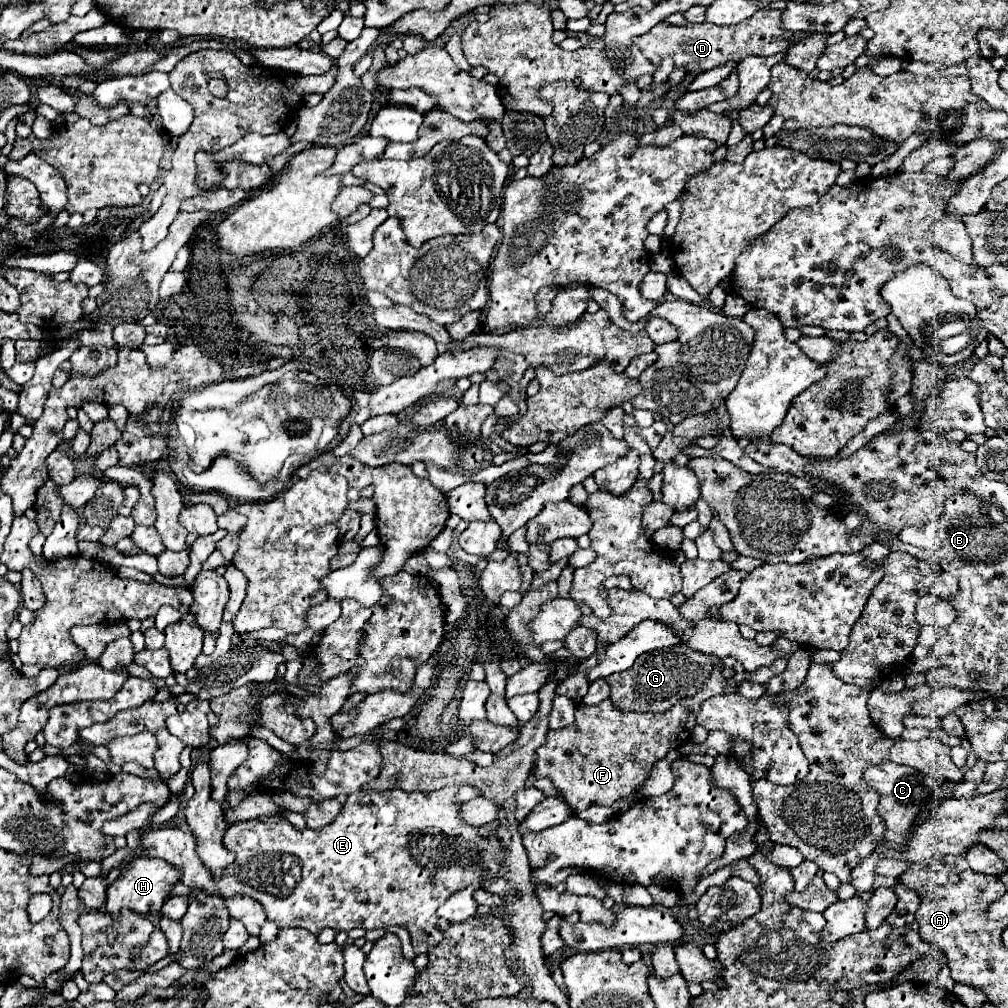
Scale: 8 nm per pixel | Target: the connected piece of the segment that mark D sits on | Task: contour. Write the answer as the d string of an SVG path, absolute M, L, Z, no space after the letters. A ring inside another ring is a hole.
M761 8L751 18L747 18L741 24L735 26L717 26L717 24L685 24L685 26L673 26L667 22L655 24L647 34L637 36L635 44L643 52L643 56L659 66L665 56L673 58L677 68L683 68L687 74L697 76L707 70L725 66L727 62L741 62L747 56L773 56L779 52L787 52L793 44L809 36L809 32L783 32L781 28L781 14L783 10L771 10Z

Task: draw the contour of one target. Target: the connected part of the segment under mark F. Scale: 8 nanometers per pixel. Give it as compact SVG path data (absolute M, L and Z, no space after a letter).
M715 664L709 682L695 696L679 700L675 708L663 714L621 712L611 704L611 700L603 700L597 706L579 704L575 722L567 728L551 730L547 734L547 742L537 750L535 776L549 778L577 812L587 810L589 804L611 806L615 800L629 796L641 782L645 782L651 768L663 760L669 750L679 748L687 738L691 738L701 704L711 696L723 694L727 684L723 668Z

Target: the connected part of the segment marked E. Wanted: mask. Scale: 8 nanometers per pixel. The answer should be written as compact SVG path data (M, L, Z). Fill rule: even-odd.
M445 786L445 788L439 788L439 790L433 790L433 792L403 792L399 788L395 790L387 790L387 792L355 792L347 798L343 810L339 812L339 816L329 824L329 826L323 826L323 828L303 828L303 830L297 830L293 824L289 824L285 818L281 816L273 816L273 818L255 818L255 820L247 820L247 822L237 822L233 826L227 828L225 832L225 838L223 838L223 846L235 854L235 862L227 866L227 872L223 872L223 876L219 876L219 880L215 880L215 876L211 876L211 872L207 872L207 868L203 868L203 862L199 860L197 852L195 852L195 836L191 836L189 832L183 832L179 828L159 828L159 830L151 830L147 834L141 836L141 846L147 848L147 858L163 858L165 862L169 862L173 868L179 868L179 872L183 874L181 876L181 882L193 890L203 890L207 894L213 894L213 896L219 896L219 898L231 898L231 896L249 896L257 902L263 904L265 912L267 912L267 918L273 920L279 928L291 928L291 926L297 926L297 928L305 928L309 930L311 934L319 934L323 928L335 928L337 932L339 930L351 930L351 928L365 928L365 930L375 930L375 928L383 928L383 926L401 926L401 928L407 928L409 934L411 934L411 940L413 940L413 950L415 954L429 954L441 940L443 940L443 932L449 928L449 922L447 920L439 920L437 916L437 908L455 892L455 890L461 890L461 888L467 888L471 886L475 880L479 880L481 884L489 882L489 880L495 880L495 878L501 878L503 874L503 860L507 856L507 850L503 848L503 844L499 842L499 836L497 832L493 830L489 836L481 836L479 834L479 826L471 826L467 824L459 814L461 814L461 802L455 800L459 788L455 786Z

